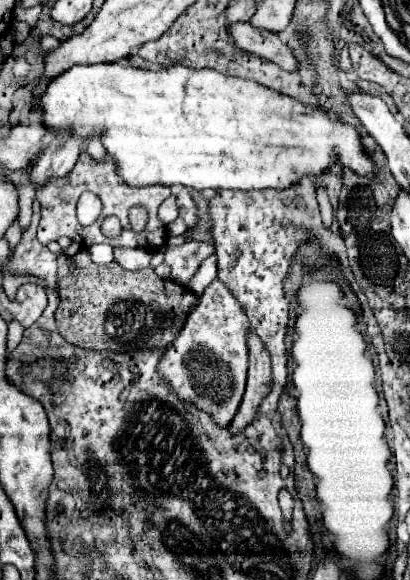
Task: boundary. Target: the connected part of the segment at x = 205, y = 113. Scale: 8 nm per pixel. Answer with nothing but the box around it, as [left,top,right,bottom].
[39,64,377,190]

